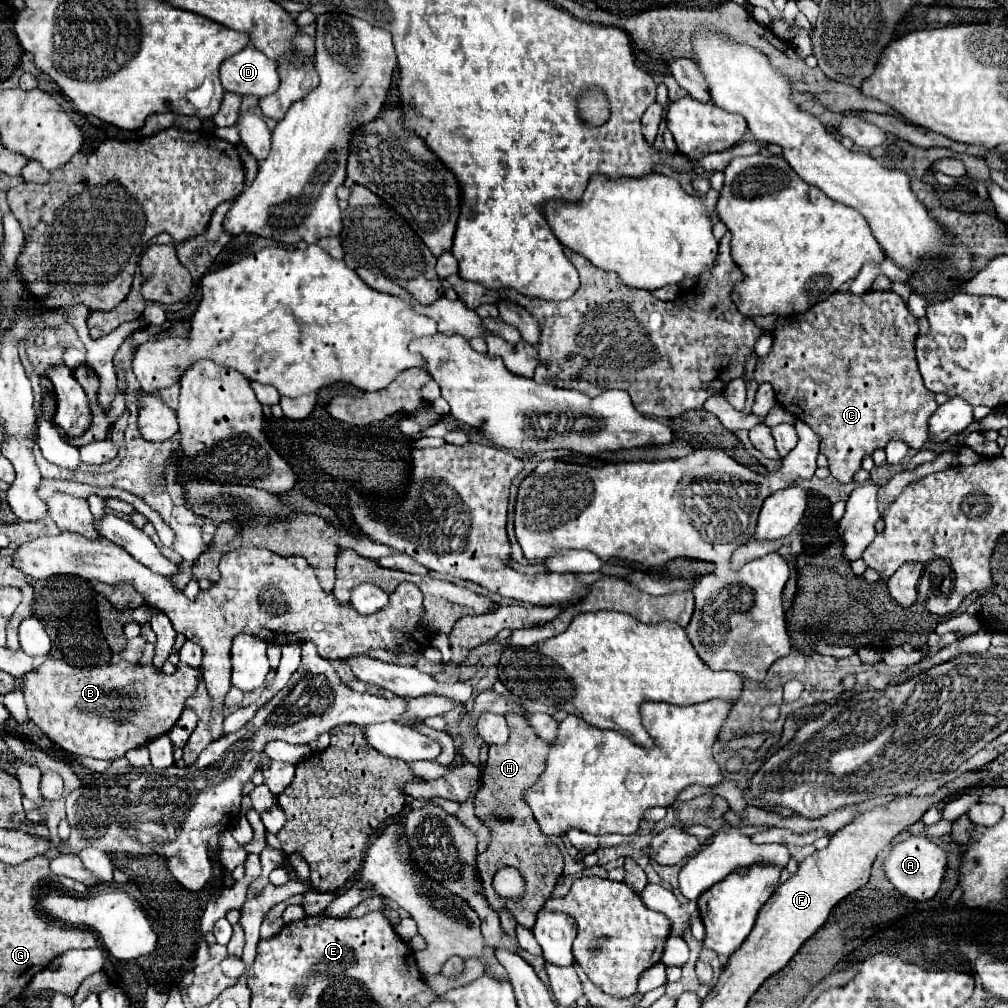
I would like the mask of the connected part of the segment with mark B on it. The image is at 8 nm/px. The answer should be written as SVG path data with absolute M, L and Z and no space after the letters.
M49 658L39 670L25 676L23 694L29 710L29 718L63 750L75 756L91 756L101 760L117 760L125 756L127 750L149 744L153 738L169 732L179 720L185 700L195 694L201 670L195 670L187 664L179 664L173 676L157 672L153 664L129 664L121 662L119 666L95 666L95 668L73 668L61 660Z

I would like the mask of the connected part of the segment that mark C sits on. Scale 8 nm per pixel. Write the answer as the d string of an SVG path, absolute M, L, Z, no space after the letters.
M871 290L865 294L837 292L807 312L777 316L771 352L757 360L755 380L759 384L769 382L777 402L821 434L821 452L829 460L831 474L839 482L851 482L853 474L861 468L861 460L885 448L893 438L907 442L913 450L921 450L927 442L927 420L937 410L937 402L935 394L925 388L913 360L917 336L917 320L899 294L889 290Z

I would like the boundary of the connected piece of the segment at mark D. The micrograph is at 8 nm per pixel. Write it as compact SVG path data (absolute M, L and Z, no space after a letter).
M247 46L241 52L229 56L221 64L221 84L225 92L239 96L267 96L279 88L277 64L269 60L261 50Z

